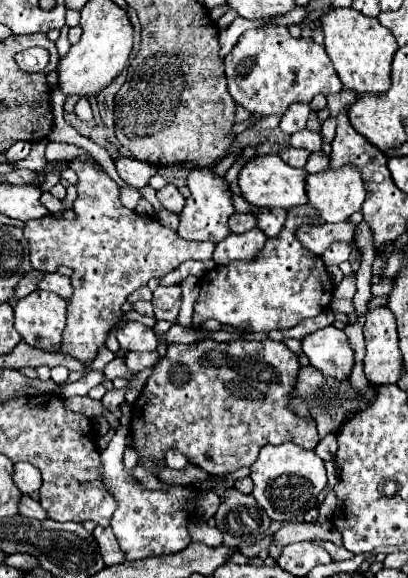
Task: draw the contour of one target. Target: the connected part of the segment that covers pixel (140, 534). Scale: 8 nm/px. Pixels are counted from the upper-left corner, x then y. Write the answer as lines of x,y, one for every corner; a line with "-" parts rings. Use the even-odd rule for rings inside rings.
124,425
118,427
116,435
102,451
102,465
104,465
104,483
108,491
118,499
118,509
112,515
112,531
126,553
128,561
146,559
146,557
160,557
160,555
174,555
180,553
190,545
188,523
196,513
196,491
194,487
176,485
168,491
150,491
136,483
132,477
124,473
122,453
126,449
128,429

